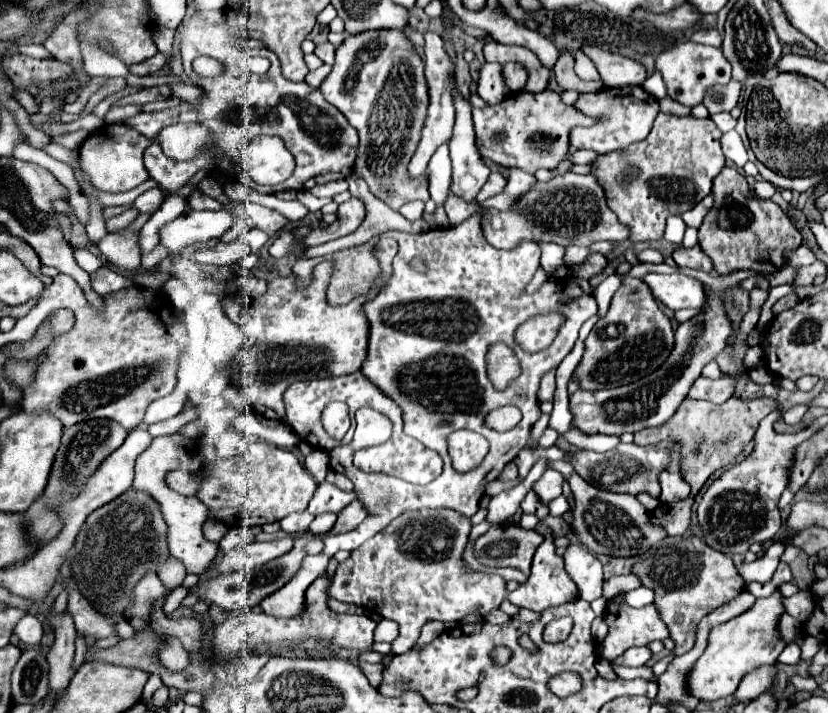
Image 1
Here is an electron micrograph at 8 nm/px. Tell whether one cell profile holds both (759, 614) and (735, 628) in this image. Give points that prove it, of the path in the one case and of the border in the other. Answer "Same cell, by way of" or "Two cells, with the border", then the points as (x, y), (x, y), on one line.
Same cell, by way of (747, 621)

